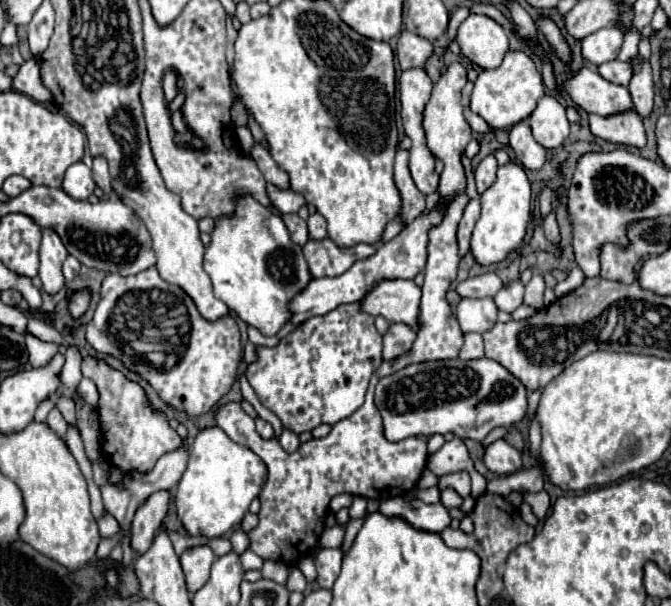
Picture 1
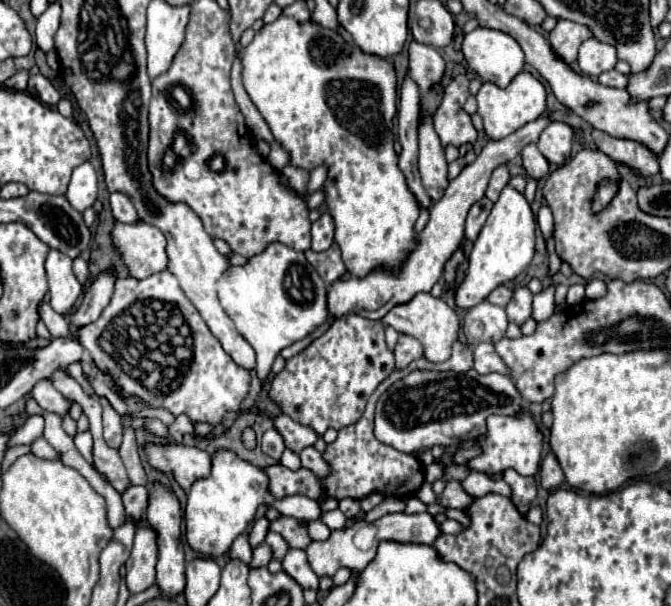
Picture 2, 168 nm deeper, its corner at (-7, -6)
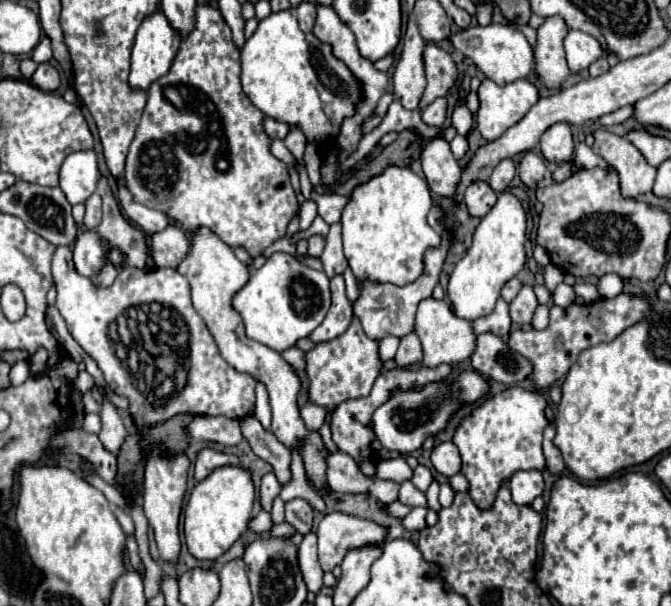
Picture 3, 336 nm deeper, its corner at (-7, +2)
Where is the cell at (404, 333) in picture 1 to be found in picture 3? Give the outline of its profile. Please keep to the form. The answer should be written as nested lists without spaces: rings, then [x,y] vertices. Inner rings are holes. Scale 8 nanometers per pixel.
[[[408,333],[400,339],[400,347],[396,353],[396,363],[398,367],[408,367],[408,365],[418,365],[422,363],[422,347],[420,339],[416,333]]]

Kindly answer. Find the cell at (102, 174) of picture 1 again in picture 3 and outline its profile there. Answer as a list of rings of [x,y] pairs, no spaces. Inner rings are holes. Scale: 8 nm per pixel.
[[[118,187],[118,201],[120,201],[122,213],[128,217],[128,221],[134,223],[136,227],[144,229],[146,233],[156,233],[156,231],[162,231],[164,227],[168,227],[168,217],[164,213],[148,209],[146,205],[132,201],[132,193],[128,193],[126,187]]]

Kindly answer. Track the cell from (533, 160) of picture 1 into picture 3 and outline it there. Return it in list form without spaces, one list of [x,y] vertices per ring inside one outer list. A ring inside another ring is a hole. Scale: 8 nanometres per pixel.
[[[528,151],[518,167],[518,173],[520,173],[520,179],[526,187],[534,189],[536,183],[546,175],[546,163],[544,163],[544,157],[538,155],[536,151]]]

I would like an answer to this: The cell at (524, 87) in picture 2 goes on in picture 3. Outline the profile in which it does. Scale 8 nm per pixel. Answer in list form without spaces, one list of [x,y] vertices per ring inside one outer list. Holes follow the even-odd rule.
[[[484,79],[478,89],[478,97],[478,131],[486,141],[498,139],[540,99],[538,87],[528,79],[516,79],[504,87],[496,85],[492,79]]]

